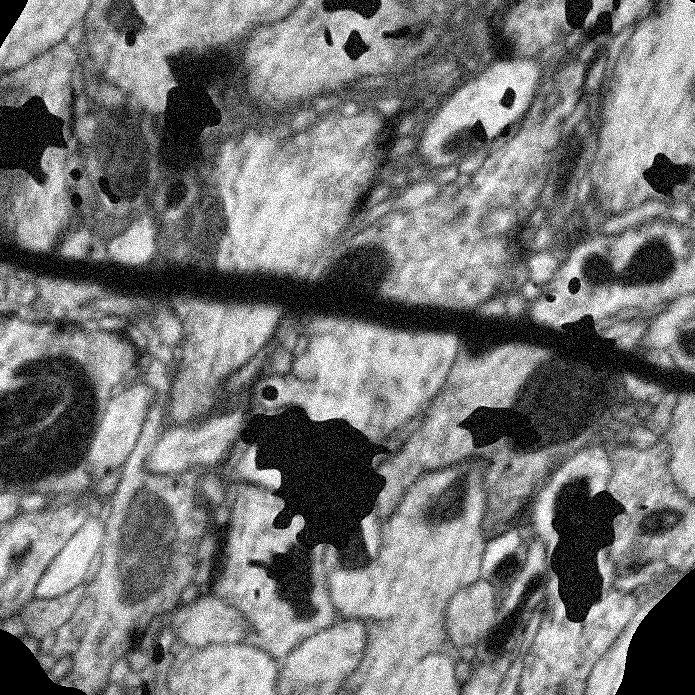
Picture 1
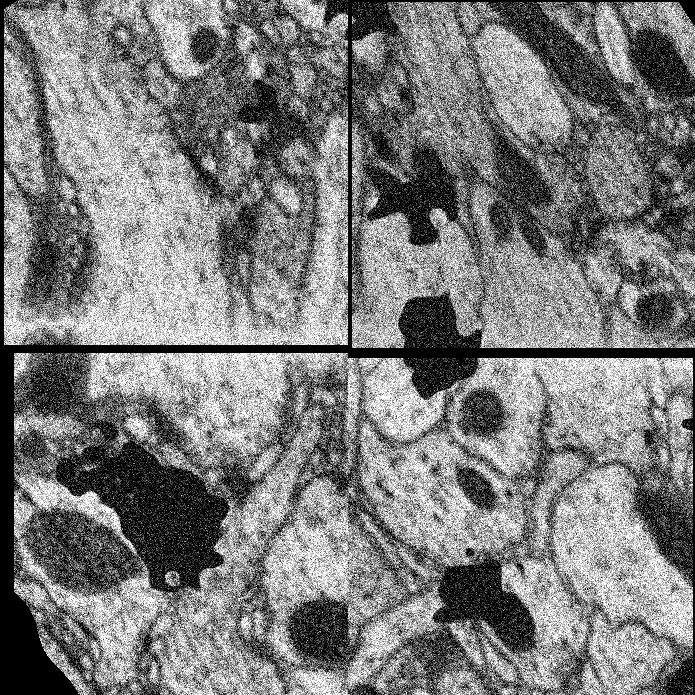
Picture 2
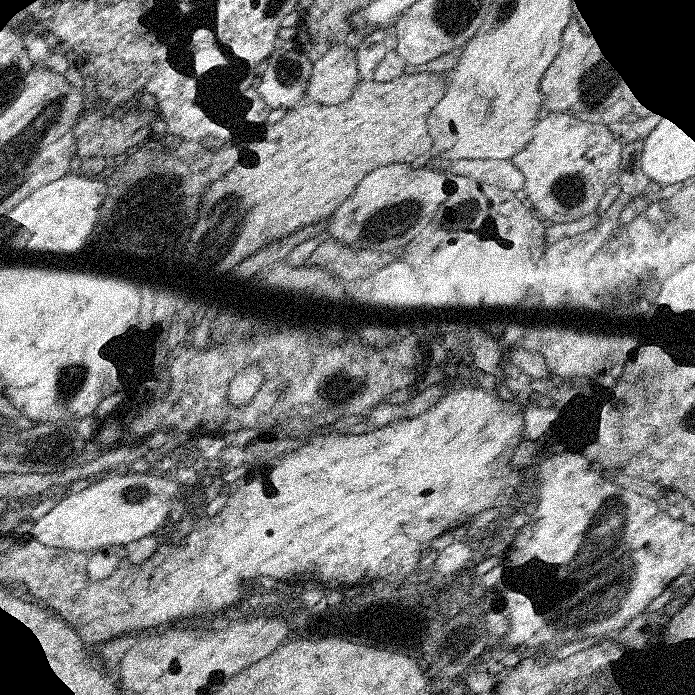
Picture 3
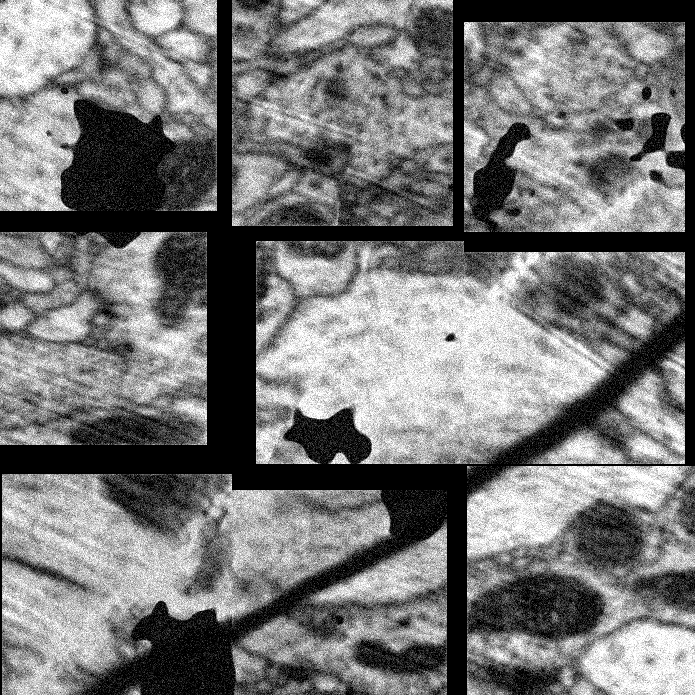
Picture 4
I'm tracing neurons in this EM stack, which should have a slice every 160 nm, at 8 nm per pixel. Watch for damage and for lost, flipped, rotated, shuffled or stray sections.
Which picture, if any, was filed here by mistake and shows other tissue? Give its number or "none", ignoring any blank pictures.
4

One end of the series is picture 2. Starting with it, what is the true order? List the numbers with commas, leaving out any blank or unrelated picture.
2, 3, 1

